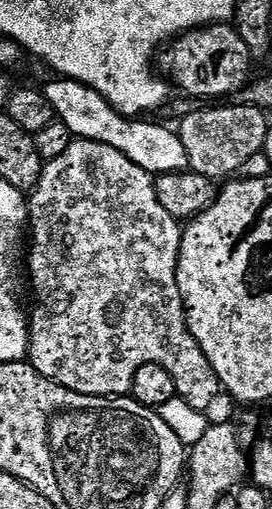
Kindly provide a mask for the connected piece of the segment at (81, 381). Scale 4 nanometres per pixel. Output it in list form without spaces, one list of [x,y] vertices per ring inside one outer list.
[[[75,138],[69,149],[57,160],[46,163],[41,172],[41,180],[29,194],[29,262],[31,258],[31,286],[35,289],[35,307],[29,310],[29,348],[27,358],[34,370],[41,372],[49,380],[69,388],[73,392],[81,392],[85,396],[101,396],[114,398],[127,396],[131,393],[133,376],[141,364],[161,364],[169,376],[173,376],[175,393],[191,410],[207,410],[215,402],[215,397],[221,394],[219,378],[213,372],[205,352],[197,344],[193,332],[187,327],[187,314],[183,311],[181,292],[177,284],[177,264],[183,232],[180,223],[157,201],[155,178],[145,173],[129,156],[117,152],[117,148],[109,148],[109,144],[101,144],[93,140]]]

